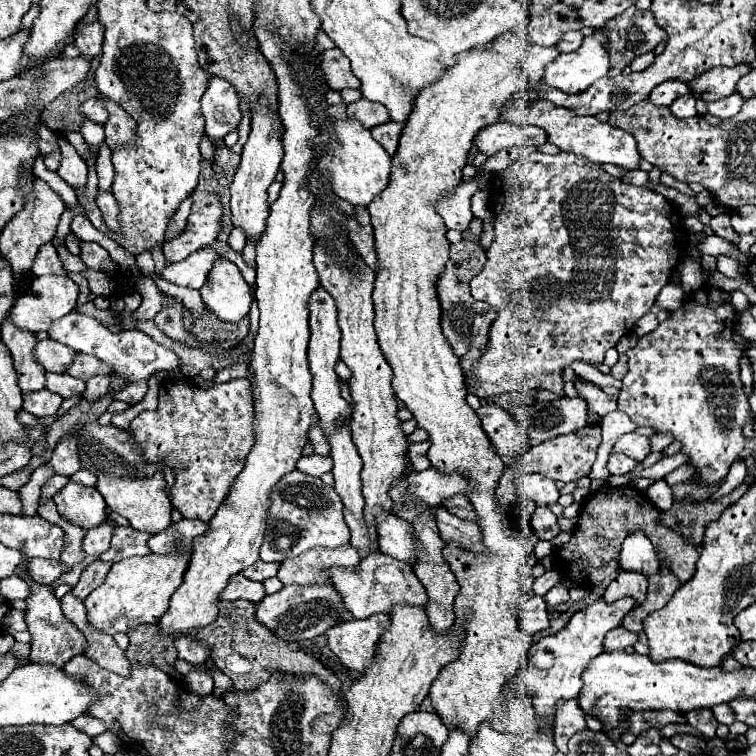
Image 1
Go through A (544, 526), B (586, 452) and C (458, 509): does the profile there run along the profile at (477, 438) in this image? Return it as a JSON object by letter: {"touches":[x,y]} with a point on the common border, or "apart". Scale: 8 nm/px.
{"A":{"touches":[532,528]},"B":{"touches":[494,491]},"C":{"touches":[473,507]}}

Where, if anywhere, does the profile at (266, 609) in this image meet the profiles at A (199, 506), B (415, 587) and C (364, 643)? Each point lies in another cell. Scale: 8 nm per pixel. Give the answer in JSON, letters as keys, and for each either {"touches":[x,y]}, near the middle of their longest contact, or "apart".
{"A":"apart","B":{"touches":[342,599]},"C":{"touches":[336,624]}}

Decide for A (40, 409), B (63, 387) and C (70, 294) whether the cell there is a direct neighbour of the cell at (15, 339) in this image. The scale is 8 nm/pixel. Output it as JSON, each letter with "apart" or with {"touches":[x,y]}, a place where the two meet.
{"A":{"touches":[33,391]},"B":{"touches":[45,379]},"C":{"touches":[20,327]}}

